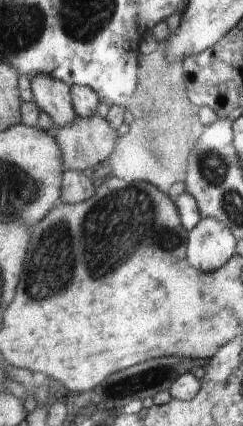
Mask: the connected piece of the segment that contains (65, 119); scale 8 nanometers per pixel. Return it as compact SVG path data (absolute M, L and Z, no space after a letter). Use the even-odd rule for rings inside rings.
M33 74L30 82L34 102L51 116L55 127L64 128L77 119L68 84L49 74Z

